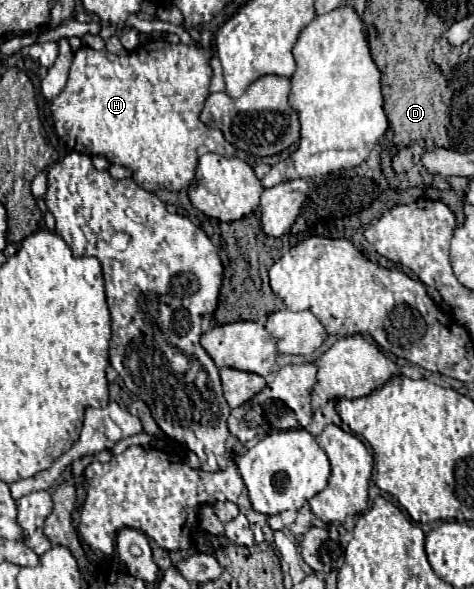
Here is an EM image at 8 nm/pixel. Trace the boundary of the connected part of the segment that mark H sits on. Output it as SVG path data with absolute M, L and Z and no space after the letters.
M147 40L125 56L117 56L107 50L93 50L89 46L79 48L73 56L65 90L51 102L55 130L67 146L87 156L105 156L111 164L129 166L133 170L133 180L149 192L155 192L159 186L173 192L189 188L201 154L215 152L221 156L233 156L233 146L223 138L223 134L209 128L199 118L209 96L213 76L209 60L213 58L215 48L165 42L167 40Z

